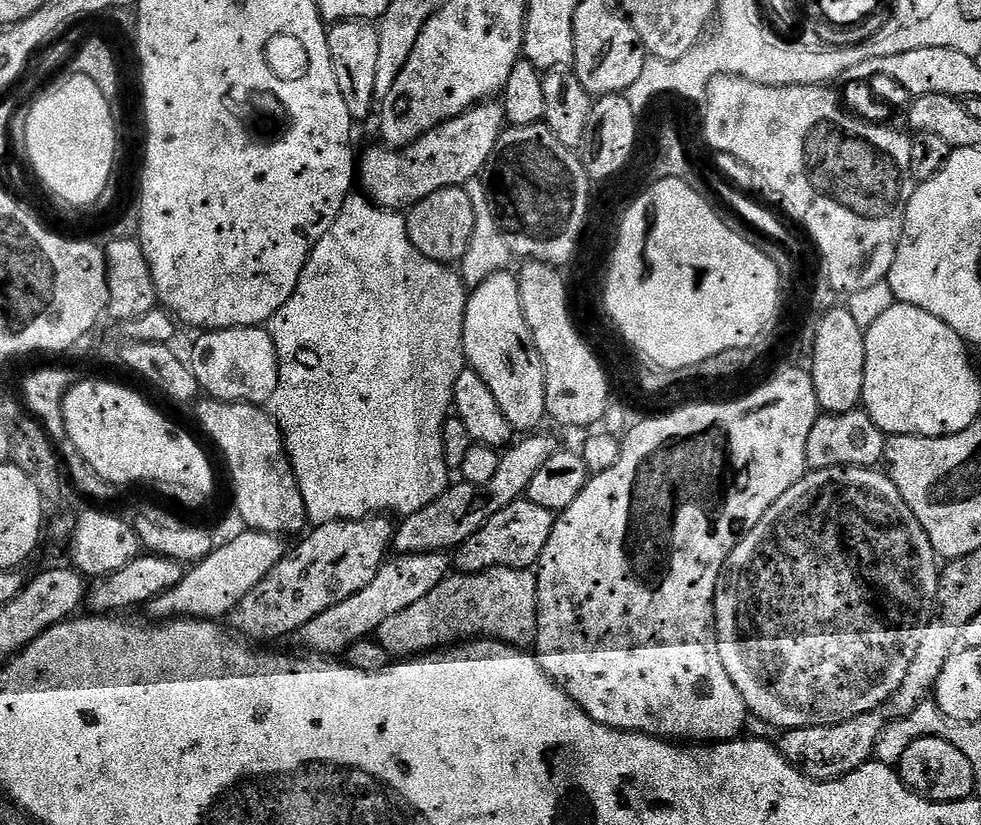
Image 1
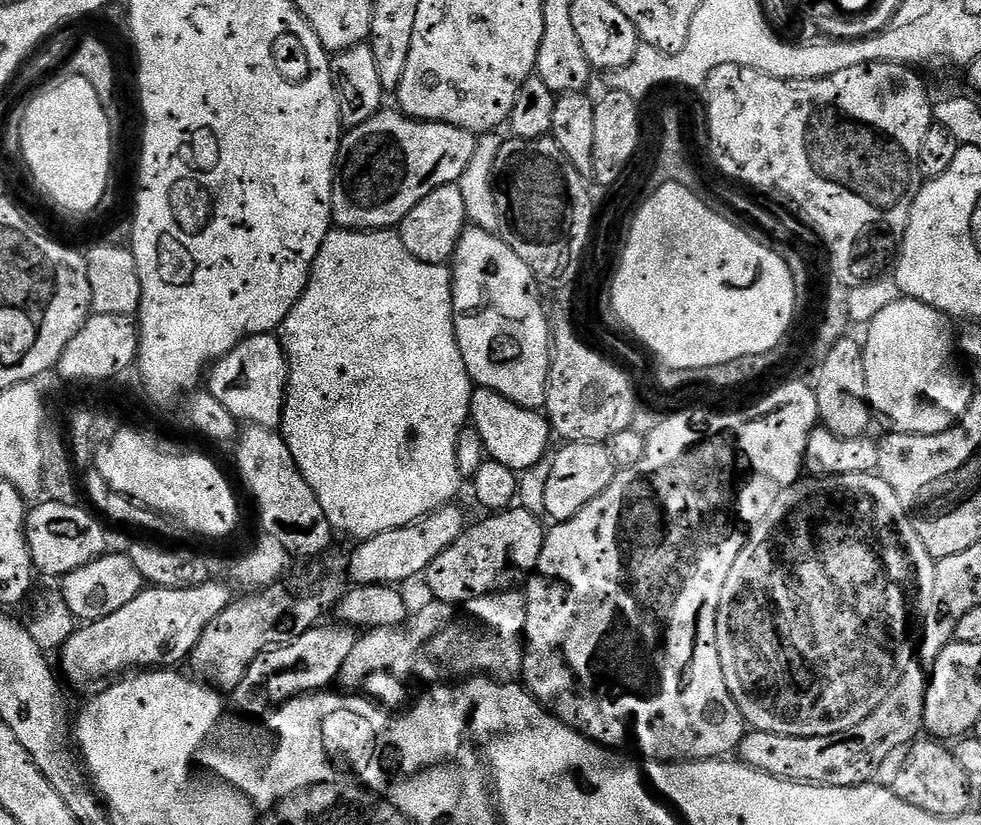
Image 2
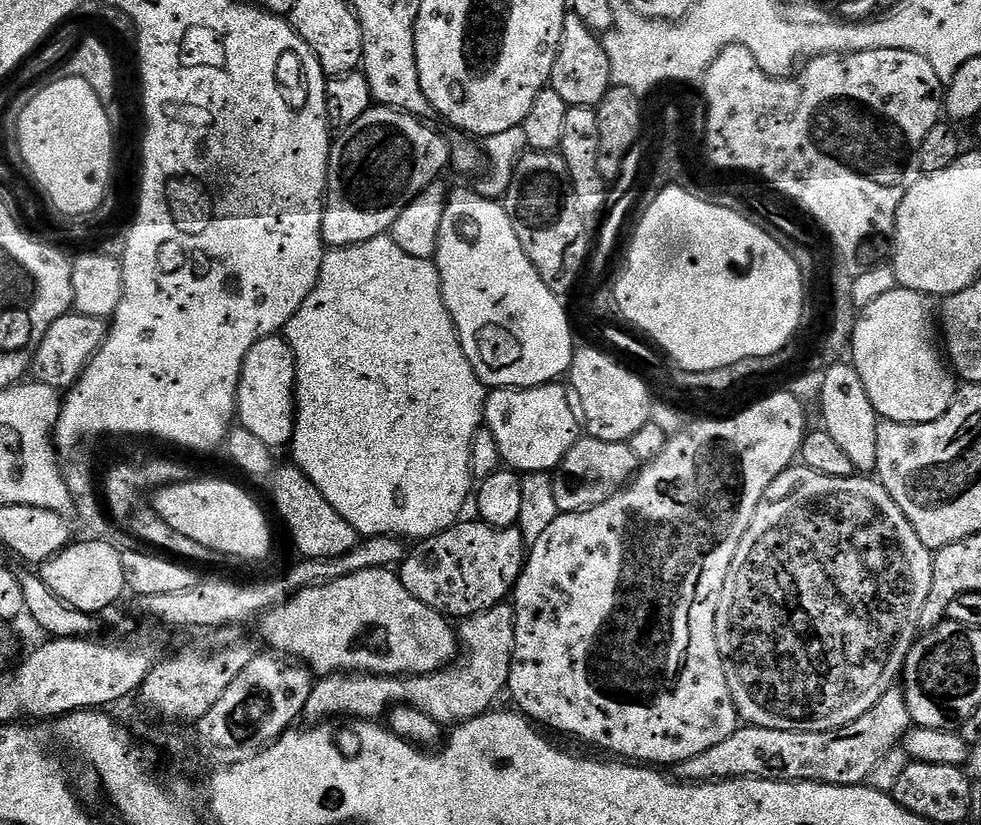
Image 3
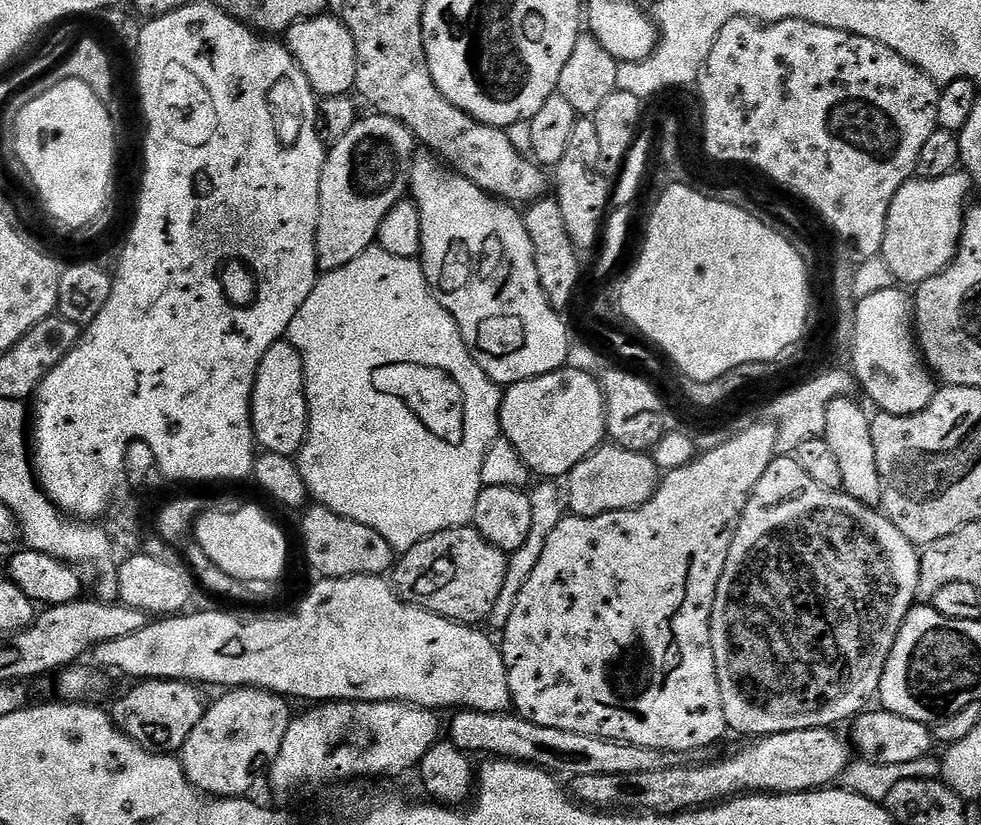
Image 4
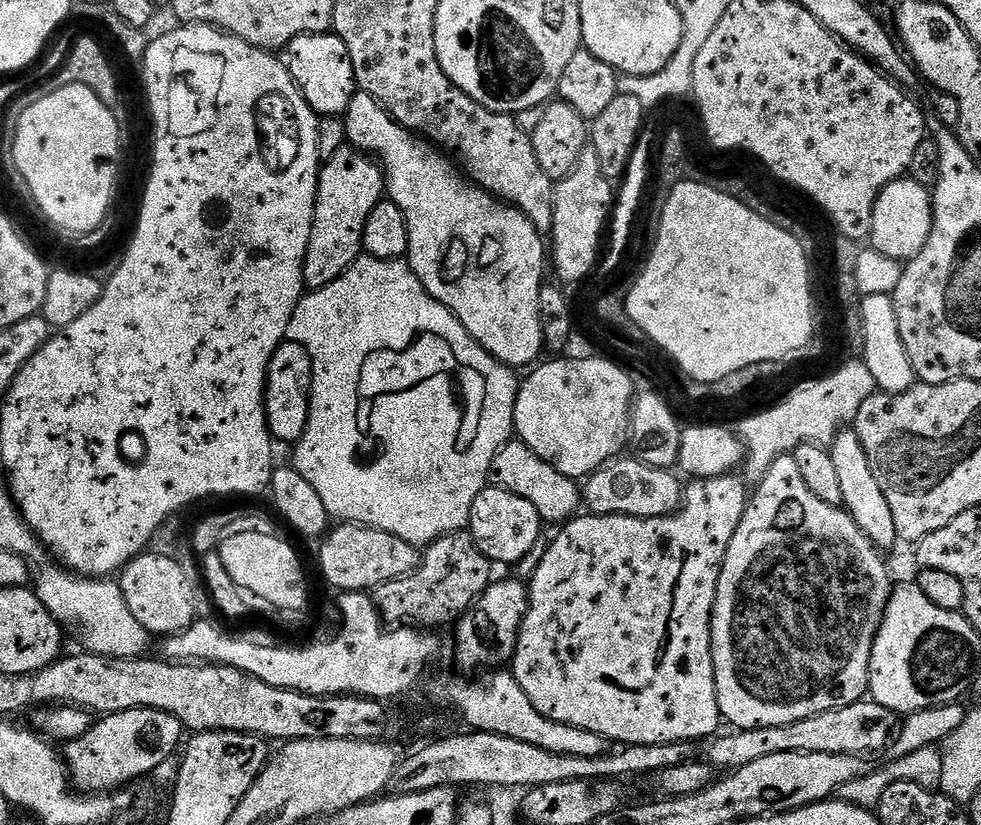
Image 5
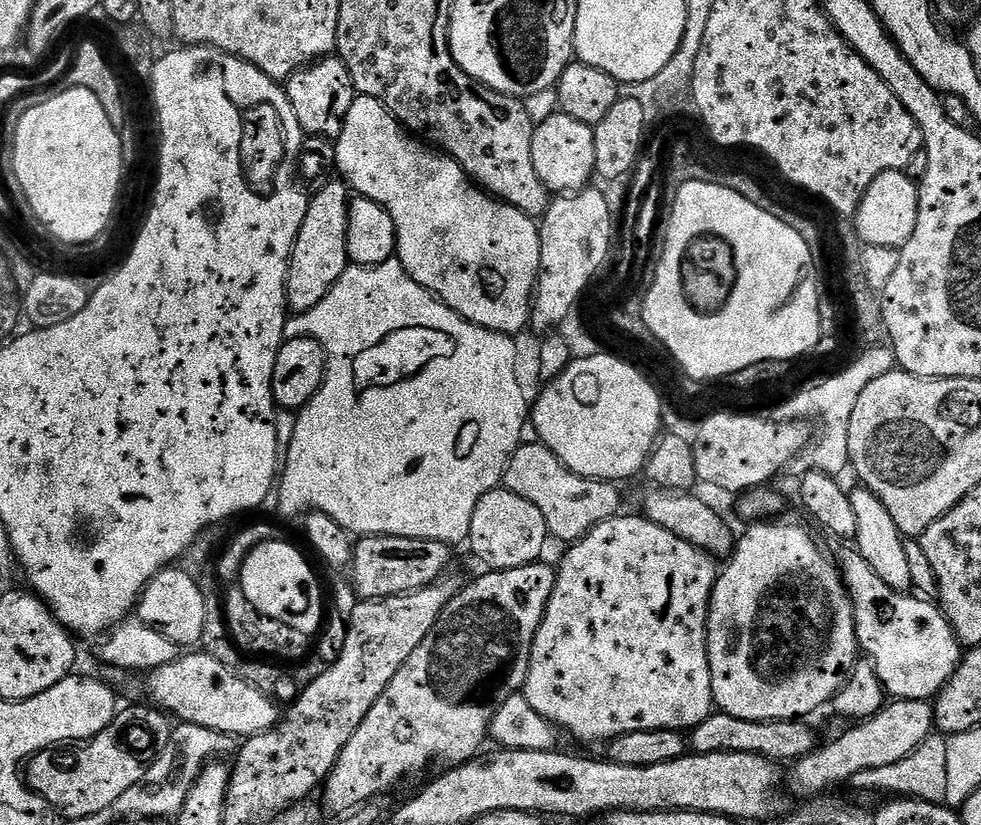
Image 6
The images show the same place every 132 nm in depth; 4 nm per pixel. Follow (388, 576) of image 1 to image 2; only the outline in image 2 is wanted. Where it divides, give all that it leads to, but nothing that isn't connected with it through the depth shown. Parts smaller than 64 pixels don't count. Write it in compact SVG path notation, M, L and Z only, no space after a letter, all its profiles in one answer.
M343 622L328 623L306 630L306 634L294 638L288 644L258 654L258 658L250 662L246 678L242 678L242 682L238 682L238 686L230 693L231 703L232 700L236 703L235 711L256 718L267 713L273 706L291 700L293 696L311 694L335 685L342 662L346 662L350 650L354 650L358 632L355 627Z

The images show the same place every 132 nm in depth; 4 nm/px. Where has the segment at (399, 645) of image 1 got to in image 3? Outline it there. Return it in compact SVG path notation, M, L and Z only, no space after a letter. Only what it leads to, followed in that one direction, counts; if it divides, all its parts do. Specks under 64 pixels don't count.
M505 602L477 616L467 617L461 624L464 625L458 628L460 653L440 671L425 676L321 676L310 690L303 719L320 722L323 716L344 716L375 721L398 704L408 704L414 710L422 710L422 714L430 714L430 718L442 726L465 724L484 715L500 695L505 695L508 686L514 654L516 614L513 605Z

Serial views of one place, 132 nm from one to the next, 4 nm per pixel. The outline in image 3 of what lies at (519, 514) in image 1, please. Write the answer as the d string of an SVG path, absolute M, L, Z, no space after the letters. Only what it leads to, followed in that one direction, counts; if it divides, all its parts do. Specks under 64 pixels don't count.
M457 522L437 536L419 541L416 548L407 553L403 564L399 565L398 575L402 586L406 586L408 593L418 602L426 602L435 612L449 618L467 618L477 616L494 606L505 603L513 595L518 578L524 569L526 559L526 543L518 527L492 528L483 522L464 524Z

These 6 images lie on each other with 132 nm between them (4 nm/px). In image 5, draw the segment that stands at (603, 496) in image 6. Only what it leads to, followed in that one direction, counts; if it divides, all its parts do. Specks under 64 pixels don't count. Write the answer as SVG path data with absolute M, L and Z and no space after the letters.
M520 439L509 440L498 454L494 454L494 462L490 462L488 479L491 487L510 490L518 494L518 498L526 498L534 510L538 510L541 521L559 525L567 522L577 515L582 508L582 488L577 481L572 480L566 474L558 474L550 462L542 462L530 446L526 446Z

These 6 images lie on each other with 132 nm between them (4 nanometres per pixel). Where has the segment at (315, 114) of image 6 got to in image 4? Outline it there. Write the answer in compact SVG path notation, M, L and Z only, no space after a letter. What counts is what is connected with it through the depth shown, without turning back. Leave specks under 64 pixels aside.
M321 14L300 20L283 33L282 40L294 62L298 62L302 74L306 74L306 82L310 82L317 97L346 96L355 89L358 50L354 50L354 34L346 30L337 16Z

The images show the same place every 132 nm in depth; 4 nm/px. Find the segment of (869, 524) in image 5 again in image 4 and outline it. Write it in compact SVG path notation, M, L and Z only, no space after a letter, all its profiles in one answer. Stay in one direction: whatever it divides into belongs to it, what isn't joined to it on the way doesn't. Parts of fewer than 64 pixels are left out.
M839 396L830 402L826 410L826 430L824 441L834 450L836 461L842 473L842 490L850 498L873 506L882 498L882 478L878 478L878 458L874 458L874 438L872 437L872 416L852 396Z

